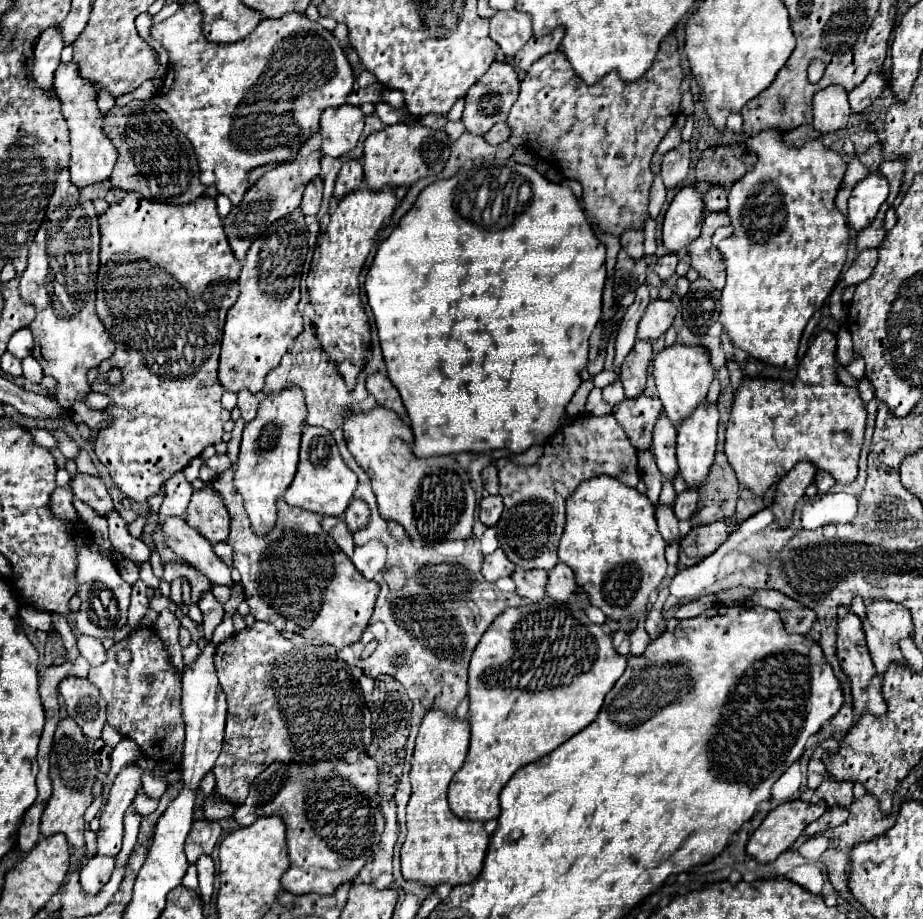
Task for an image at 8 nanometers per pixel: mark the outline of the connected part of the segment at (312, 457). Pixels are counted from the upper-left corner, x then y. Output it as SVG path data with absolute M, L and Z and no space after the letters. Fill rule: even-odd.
M305 426L303 438L301 438L299 468L297 468L295 480L285 492L285 502L289 506L299 506L323 516L343 516L343 512L347 510L353 498L355 488L357 488L357 476L341 460L333 434L325 428Z

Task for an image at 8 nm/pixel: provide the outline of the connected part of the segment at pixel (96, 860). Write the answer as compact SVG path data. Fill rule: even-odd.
M93 856L87 860L87 864L81 868L81 886L87 894L97 894L101 886L111 878L111 872L115 868L115 858L109 856Z

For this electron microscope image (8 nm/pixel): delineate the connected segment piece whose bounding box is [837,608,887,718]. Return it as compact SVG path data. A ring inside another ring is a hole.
M839 608L839 628L837 628L837 656L841 660L841 666L845 670L845 674L851 678L851 686L853 686L853 712L855 716L885 716L887 714L887 704L883 700L881 694L881 676L875 672L873 660L869 656L867 644L865 644L865 632L861 626L861 620L845 608Z

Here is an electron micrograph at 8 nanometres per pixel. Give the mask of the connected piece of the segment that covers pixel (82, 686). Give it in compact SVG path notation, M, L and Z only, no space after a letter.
M69 676L61 680L59 694L65 700L67 714L81 726L87 738L99 738L105 724L105 700L101 700L99 690L79 676Z

